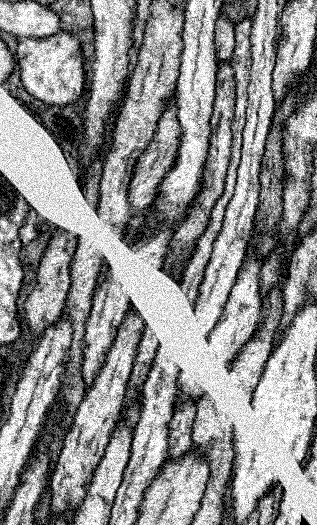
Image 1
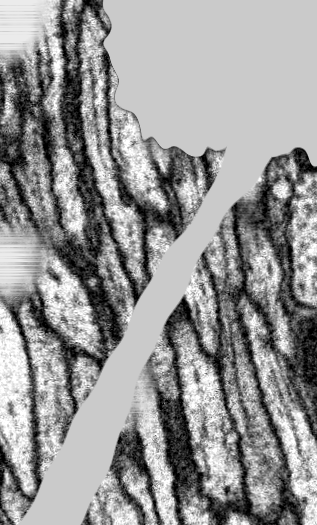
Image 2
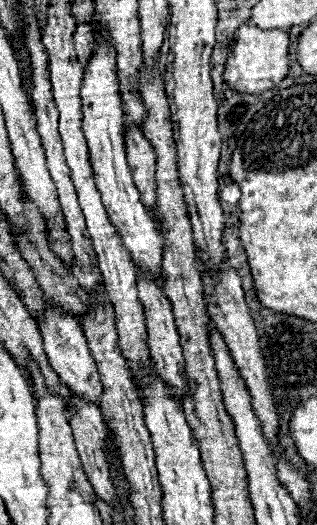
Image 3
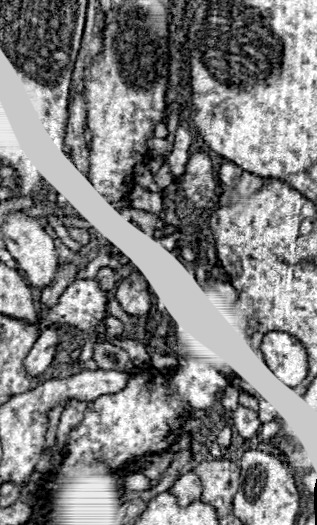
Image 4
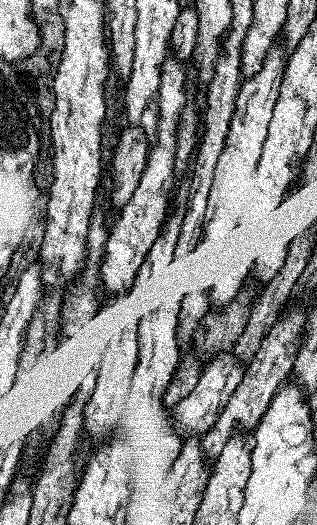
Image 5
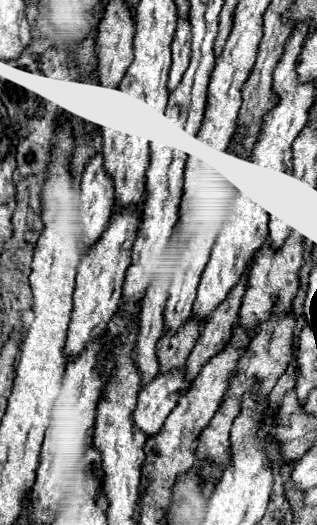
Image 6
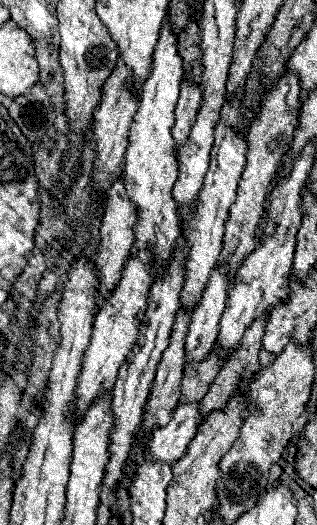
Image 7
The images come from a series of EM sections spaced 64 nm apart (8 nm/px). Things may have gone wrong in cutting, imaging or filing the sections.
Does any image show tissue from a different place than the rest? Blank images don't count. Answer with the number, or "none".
4

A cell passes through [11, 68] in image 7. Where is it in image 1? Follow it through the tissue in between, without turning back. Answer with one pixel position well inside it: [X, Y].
[52, 70]

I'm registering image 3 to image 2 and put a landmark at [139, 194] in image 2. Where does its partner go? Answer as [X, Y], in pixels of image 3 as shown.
[123, 220]

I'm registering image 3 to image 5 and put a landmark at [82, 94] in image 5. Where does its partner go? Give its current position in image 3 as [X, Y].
[193, 115]

